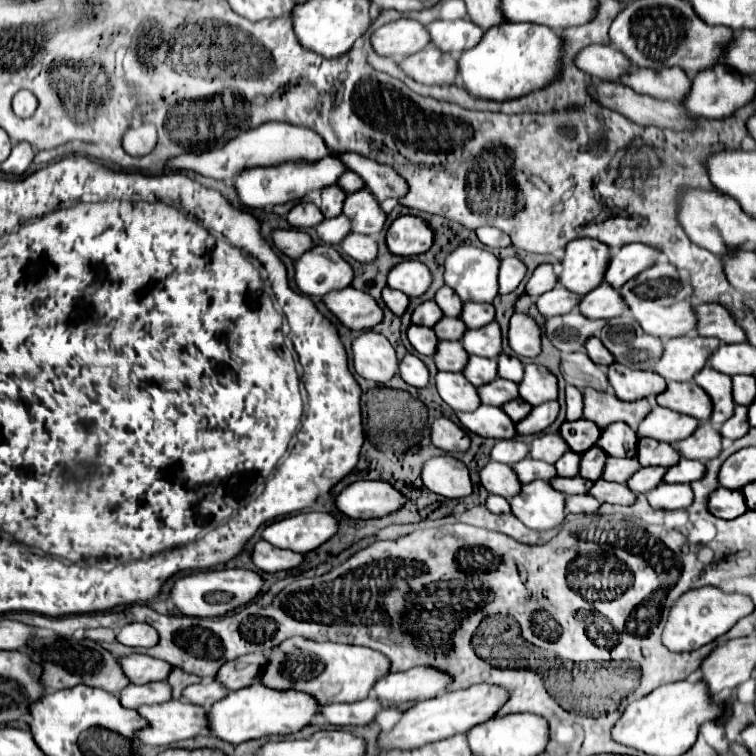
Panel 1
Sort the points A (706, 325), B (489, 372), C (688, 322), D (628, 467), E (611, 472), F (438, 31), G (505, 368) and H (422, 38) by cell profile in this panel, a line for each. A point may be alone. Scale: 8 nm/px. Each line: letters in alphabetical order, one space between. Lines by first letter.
A
B
C
D E
F
G
H

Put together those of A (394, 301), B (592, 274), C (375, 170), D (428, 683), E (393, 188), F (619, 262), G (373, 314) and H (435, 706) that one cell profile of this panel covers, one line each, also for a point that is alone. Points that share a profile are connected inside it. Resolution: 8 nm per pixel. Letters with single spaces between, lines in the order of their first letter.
A
B
C E
D
F
G
H

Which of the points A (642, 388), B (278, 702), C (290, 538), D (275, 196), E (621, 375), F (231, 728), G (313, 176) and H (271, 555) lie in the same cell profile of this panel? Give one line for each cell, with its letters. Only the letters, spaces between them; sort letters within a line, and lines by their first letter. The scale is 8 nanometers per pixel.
A E
B F
C
D G
H

